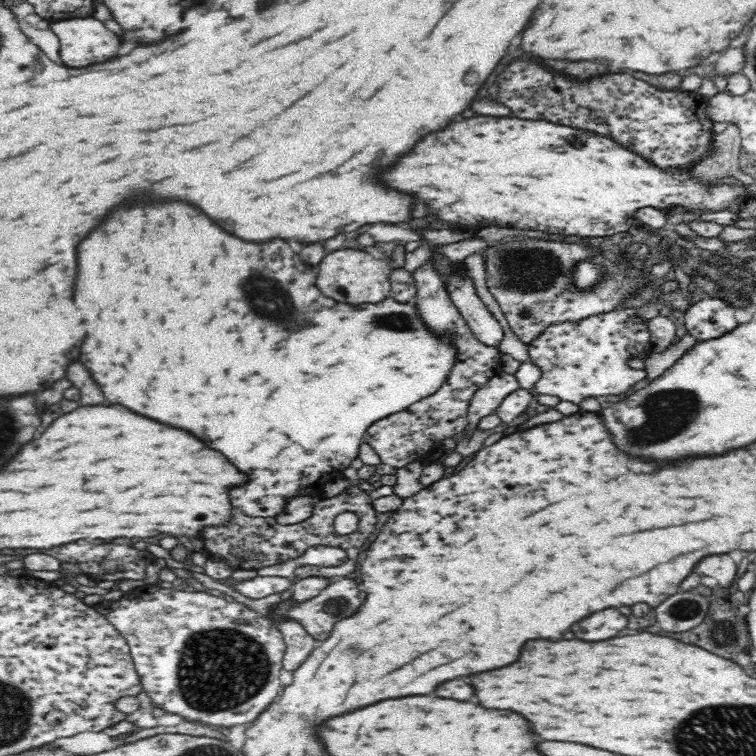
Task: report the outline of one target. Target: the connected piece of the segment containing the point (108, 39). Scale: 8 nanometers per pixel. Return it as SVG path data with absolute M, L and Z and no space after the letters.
M94 18L62 20L50 24L50 30L60 38L62 62L72 68L90 66L112 58L120 40Z

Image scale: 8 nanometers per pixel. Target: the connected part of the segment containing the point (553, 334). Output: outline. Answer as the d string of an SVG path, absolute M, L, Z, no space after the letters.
M632 307L618 308L610 312L588 317L575 323L556 323L536 337L536 342L528 347L530 361L540 366L542 376L535 384L539 395L557 396L562 401L580 404L588 397L620 396L630 392L632 386L642 382L647 377L645 370L634 370L628 366L628 360L648 352L650 354L650 332L648 331L647 316Z

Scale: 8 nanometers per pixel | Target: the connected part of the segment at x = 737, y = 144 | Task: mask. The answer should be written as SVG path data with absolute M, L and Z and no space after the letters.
M728 123L727 129L714 136L713 155L708 155L690 169L690 177L710 186L725 177L734 177L743 185L754 183L754 174L740 168L741 137L738 125Z

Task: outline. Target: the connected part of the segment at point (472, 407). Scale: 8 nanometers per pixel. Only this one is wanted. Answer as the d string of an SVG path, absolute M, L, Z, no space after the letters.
M506 372L496 374L486 384L478 388L468 407L468 424L466 424L462 436L466 439L470 438L481 419L494 413L503 399L519 388L520 383L515 375Z

